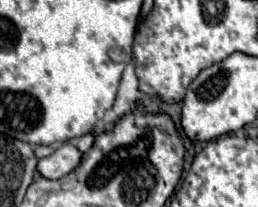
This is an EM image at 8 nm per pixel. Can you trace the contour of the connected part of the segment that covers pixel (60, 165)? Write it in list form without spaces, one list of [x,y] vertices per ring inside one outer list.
[[[64,143],[52,155],[40,159],[36,171],[46,179],[62,179],[78,165],[80,157],[82,153],[72,143]]]

